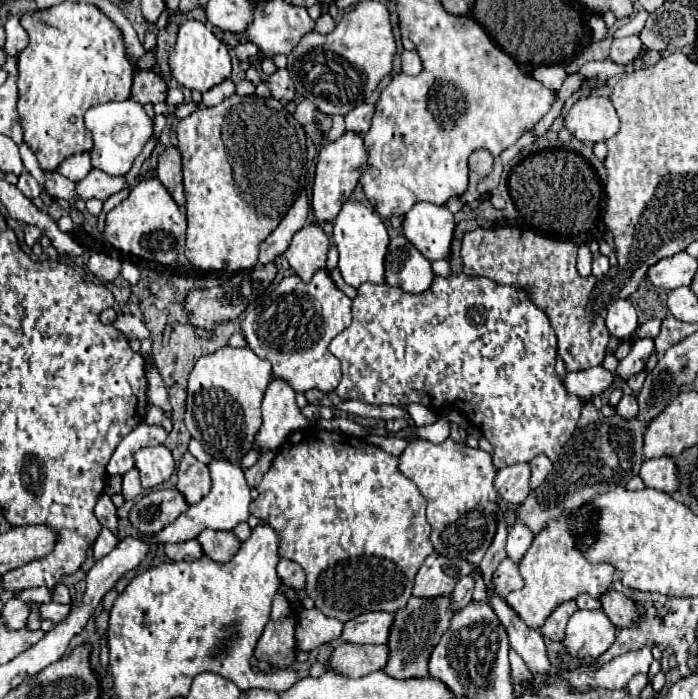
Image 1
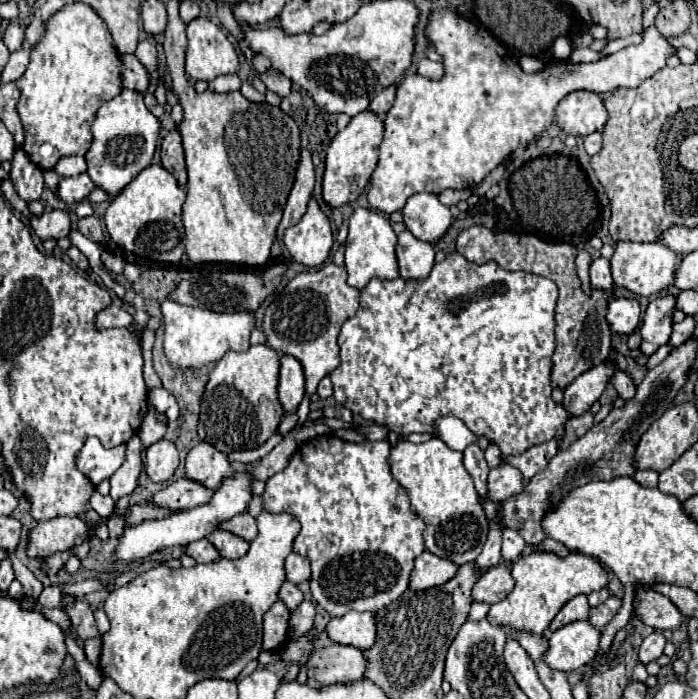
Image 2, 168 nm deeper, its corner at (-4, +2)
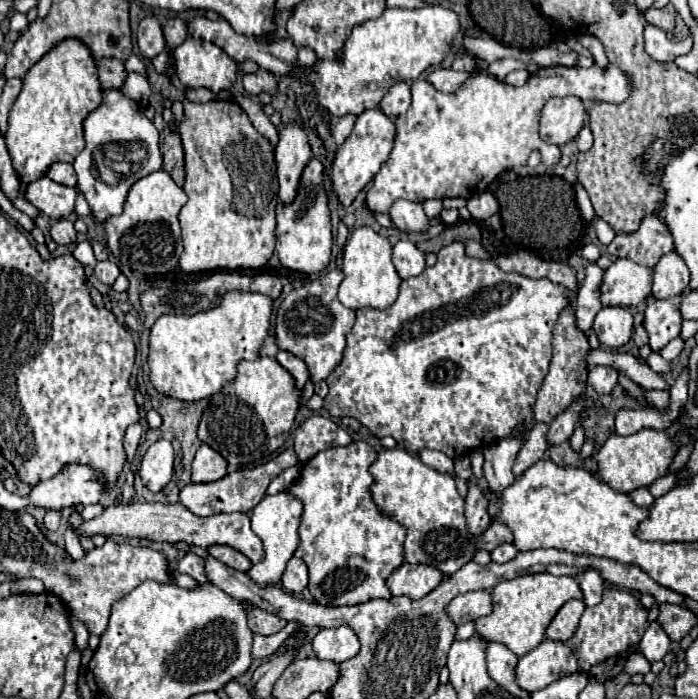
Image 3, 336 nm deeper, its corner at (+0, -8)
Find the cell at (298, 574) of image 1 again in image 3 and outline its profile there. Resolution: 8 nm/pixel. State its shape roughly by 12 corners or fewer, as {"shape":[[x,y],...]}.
{"shape":[[292,558],[284,570],[282,586],[300,594],[308,586],[308,568]]}

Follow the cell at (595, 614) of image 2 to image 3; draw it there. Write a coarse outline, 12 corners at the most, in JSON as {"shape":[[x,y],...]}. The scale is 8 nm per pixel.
{"shape":[[606,588],[566,644],[580,672],[638,644],[648,612]]}

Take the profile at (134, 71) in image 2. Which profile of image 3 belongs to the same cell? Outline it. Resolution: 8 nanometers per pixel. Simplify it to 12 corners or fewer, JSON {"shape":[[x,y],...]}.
{"shape":[[116,58],[96,60],[104,90],[122,90],[124,62]]}

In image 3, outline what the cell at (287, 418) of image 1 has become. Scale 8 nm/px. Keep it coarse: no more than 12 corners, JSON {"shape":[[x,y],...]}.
{"shape":[[284,352],[276,354],[280,366],[292,374],[296,388],[308,382],[310,376],[304,360]]}

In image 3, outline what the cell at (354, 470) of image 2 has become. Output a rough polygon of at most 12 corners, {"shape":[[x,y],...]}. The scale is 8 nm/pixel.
{"shape":[[366,442],[328,448],[288,492],[294,556],[322,606],[392,598],[404,526],[372,502]]}

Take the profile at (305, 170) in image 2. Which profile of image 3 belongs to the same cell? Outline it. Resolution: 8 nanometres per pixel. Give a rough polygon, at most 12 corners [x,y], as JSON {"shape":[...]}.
{"shape":[[282,126],[276,146],[280,202],[296,198],[312,152],[300,126]]}

